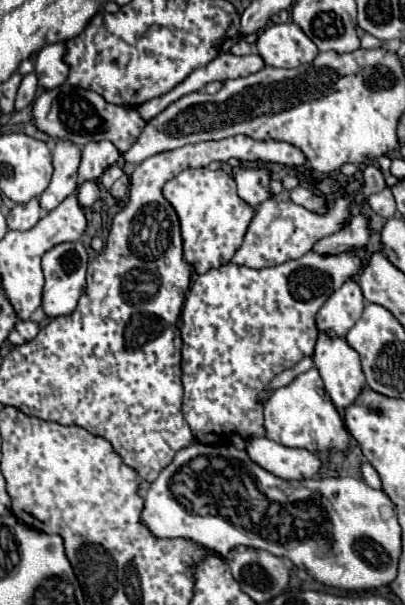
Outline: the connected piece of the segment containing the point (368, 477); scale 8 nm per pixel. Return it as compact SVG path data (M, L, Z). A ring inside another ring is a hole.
M366 462L366 464L362 464L362 476L364 476L366 484L370 484L372 488L376 488L376 490L380 490L380 488L382 488L382 482L380 482L378 472L376 472L368 462Z

